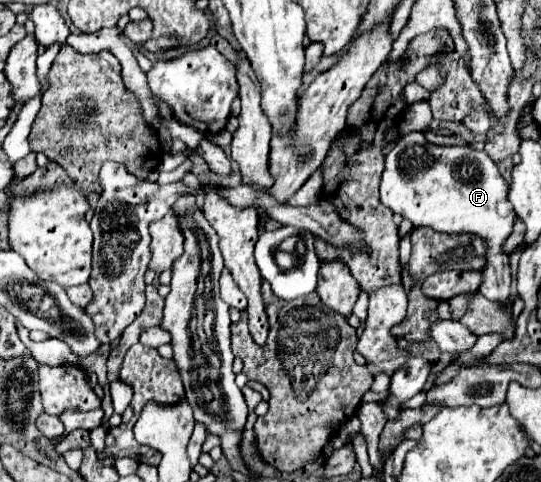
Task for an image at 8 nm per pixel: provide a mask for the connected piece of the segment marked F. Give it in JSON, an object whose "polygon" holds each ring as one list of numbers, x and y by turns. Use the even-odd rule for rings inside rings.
{"polygon":[[421,131,403,135,385,159,381,179,381,203,409,219,415,227,431,227,439,233,475,233,487,241,487,265,479,291,511,309,509,257,501,249,511,233,515,211,507,201,509,185,501,179,495,161,485,151,463,147,439,147,427,143]]}

